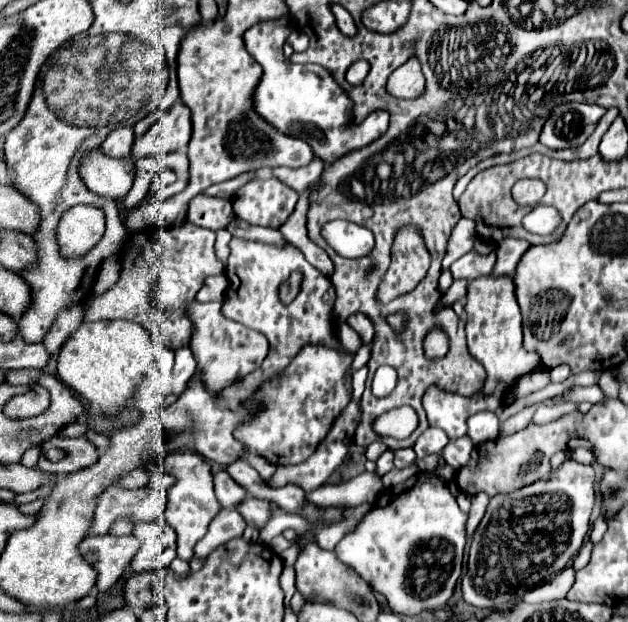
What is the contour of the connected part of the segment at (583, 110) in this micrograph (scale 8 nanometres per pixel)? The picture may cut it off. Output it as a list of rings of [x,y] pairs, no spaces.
[[[563,103],[557,105],[547,117],[539,141],[549,149],[579,147],[593,133],[605,109],[589,103]]]

